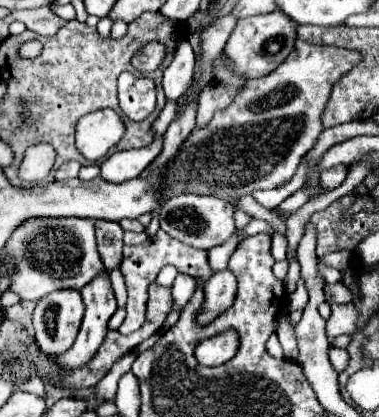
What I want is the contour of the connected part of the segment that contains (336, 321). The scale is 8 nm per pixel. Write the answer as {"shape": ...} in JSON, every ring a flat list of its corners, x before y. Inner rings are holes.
{"shape":[[348,303,348,305,331,305,330,319,326,321,326,337,328,337,328,343,330,347,334,347,334,339,346,331,354,331,356,327,356,311,354,307]]}

